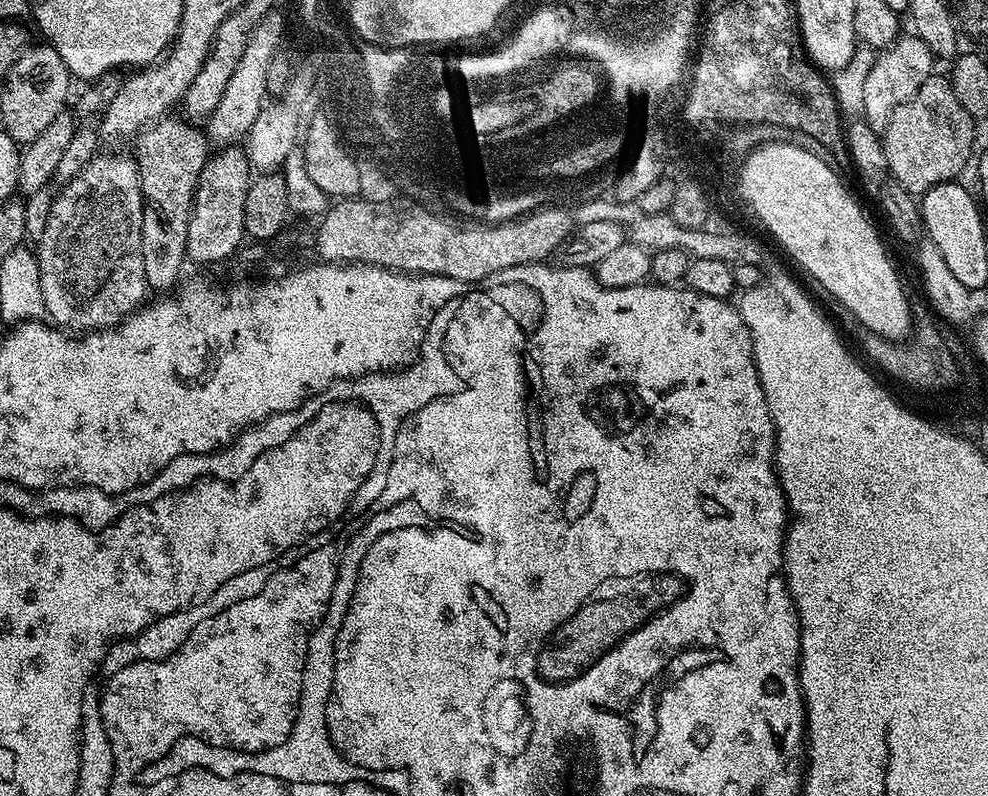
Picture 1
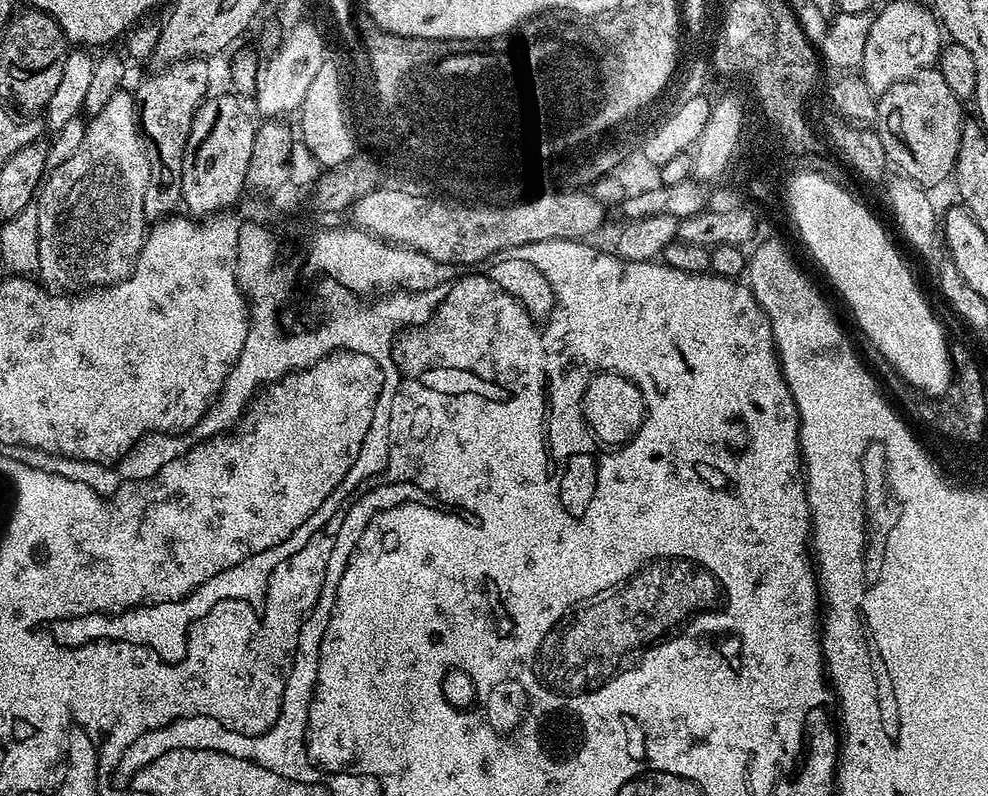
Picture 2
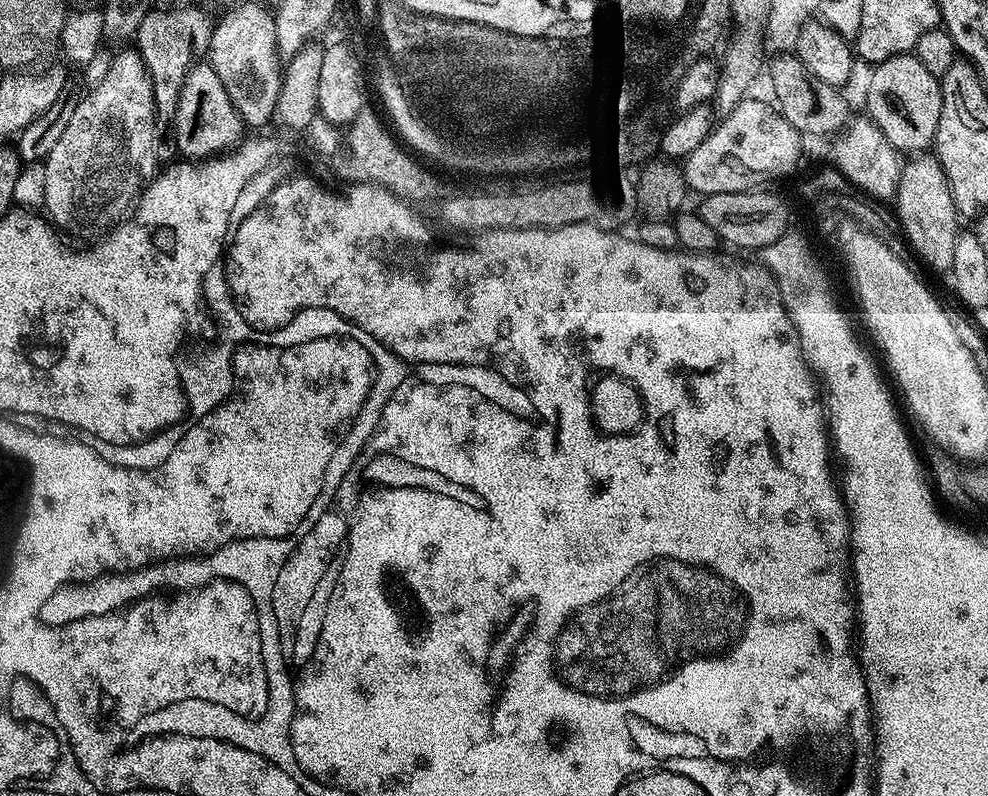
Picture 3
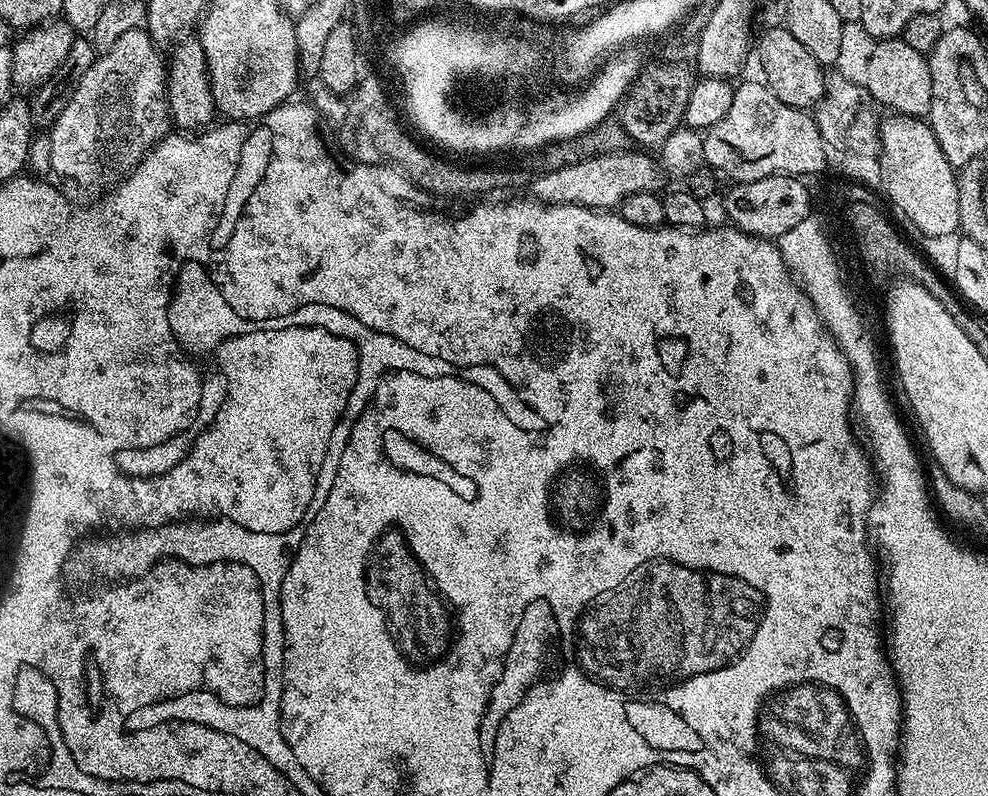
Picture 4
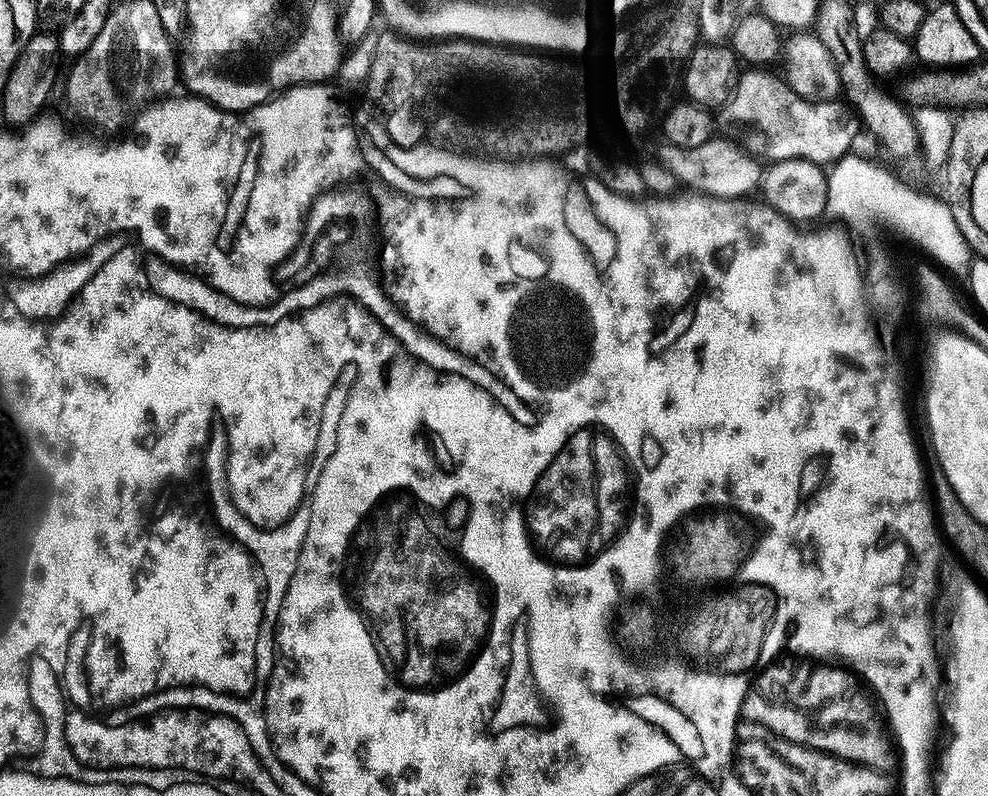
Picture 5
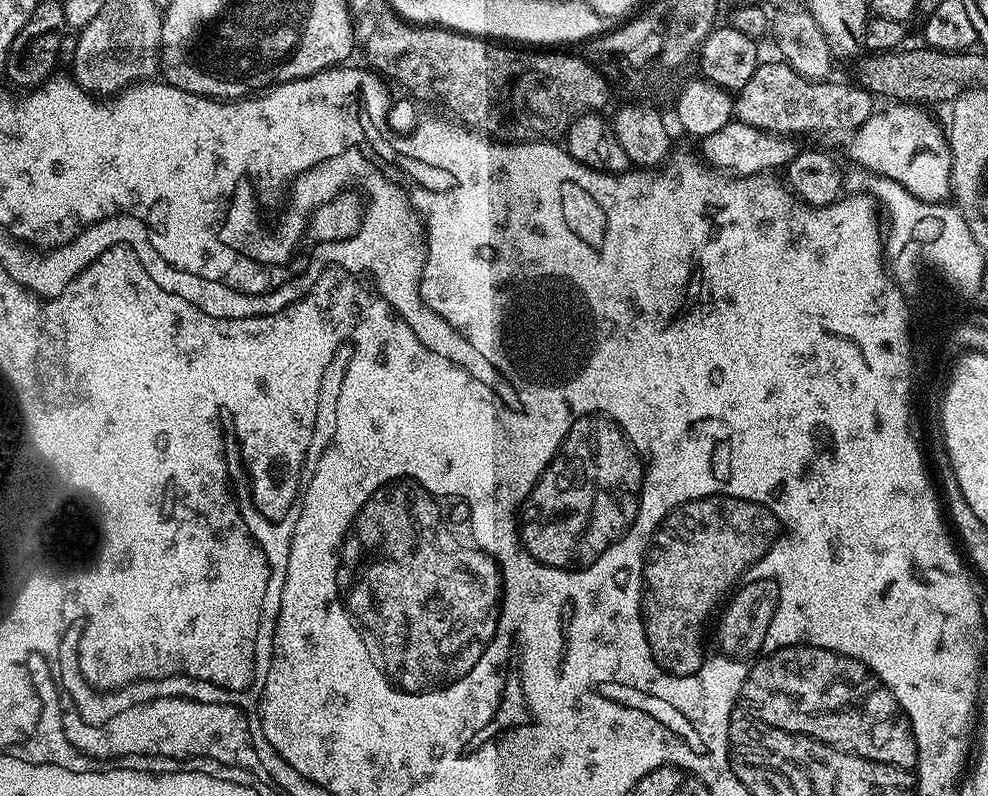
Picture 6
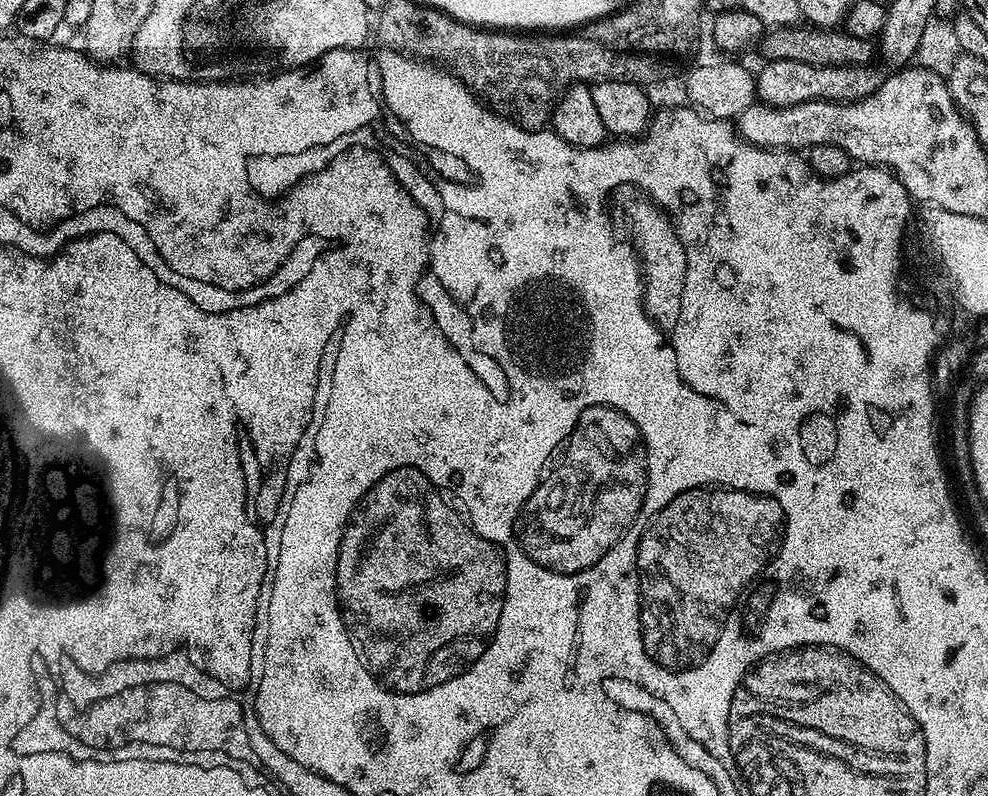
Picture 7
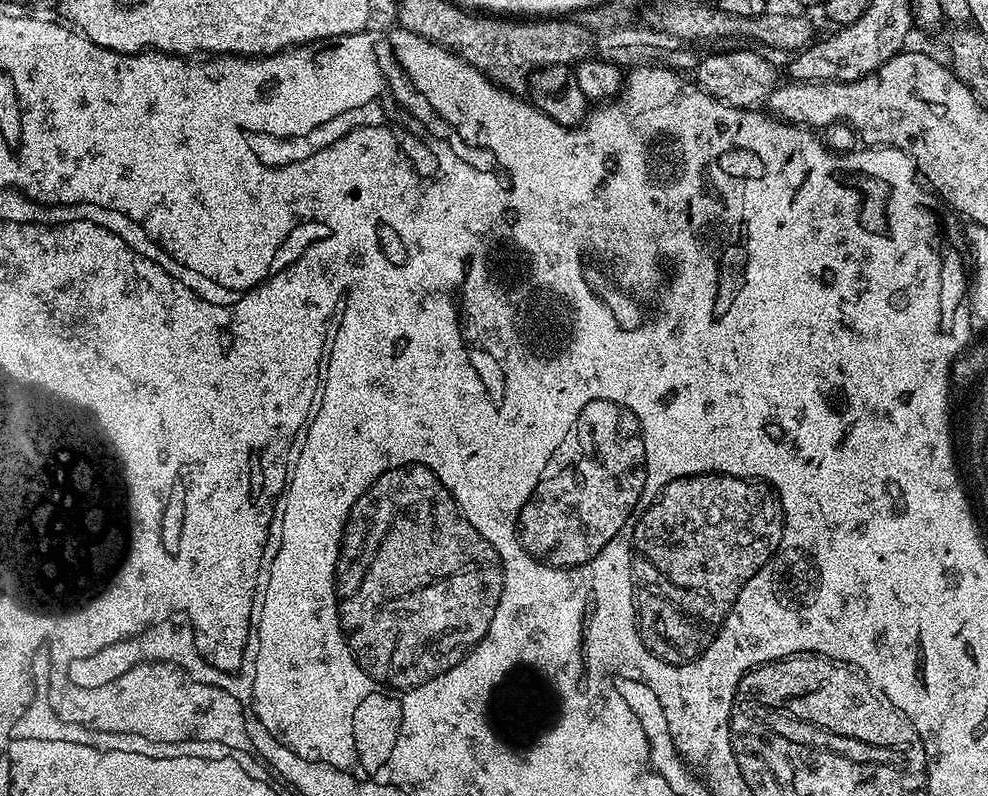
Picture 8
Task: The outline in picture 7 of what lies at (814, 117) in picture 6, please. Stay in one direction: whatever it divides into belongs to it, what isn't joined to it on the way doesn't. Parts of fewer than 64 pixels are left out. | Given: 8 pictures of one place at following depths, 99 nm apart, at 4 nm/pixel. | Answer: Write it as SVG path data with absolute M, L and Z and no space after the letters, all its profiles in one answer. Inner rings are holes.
M768 60L765 65L756 76L756 94L759 103L775 108L785 108L811 100L861 100L874 94L874 90L878 90L886 75L885 69L874 68L875 66L824 67L804 61L788 60Z

